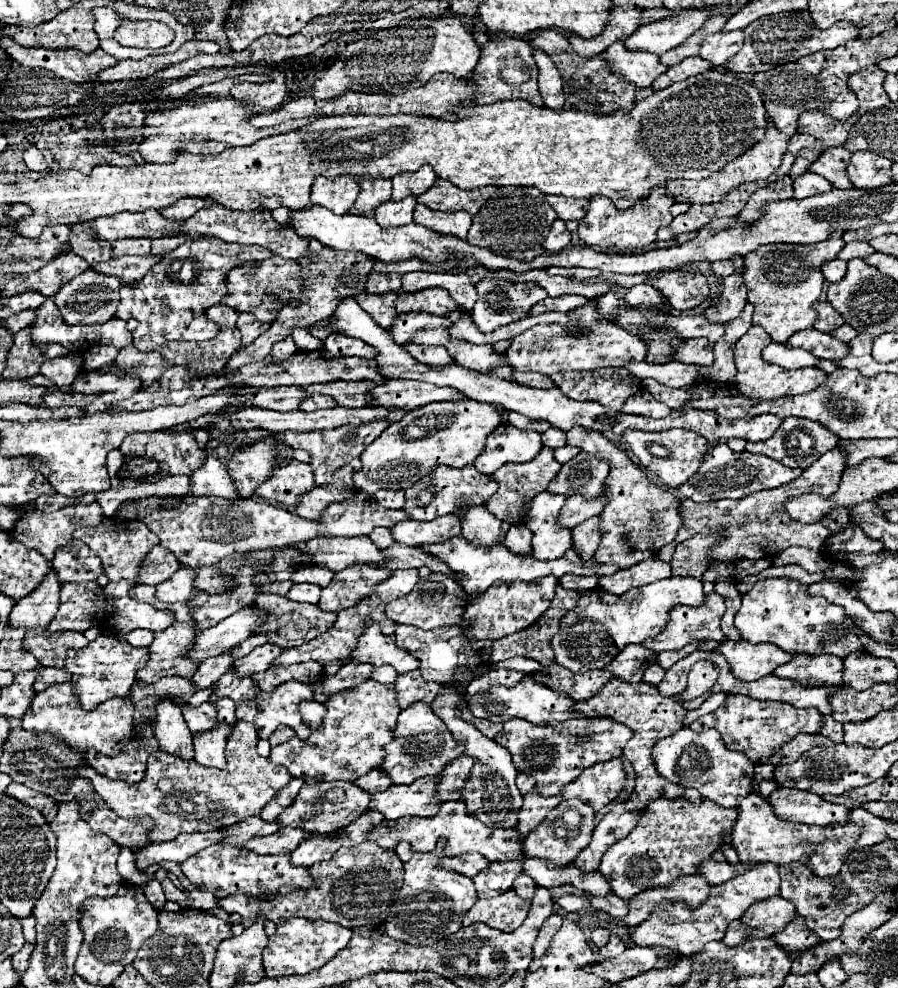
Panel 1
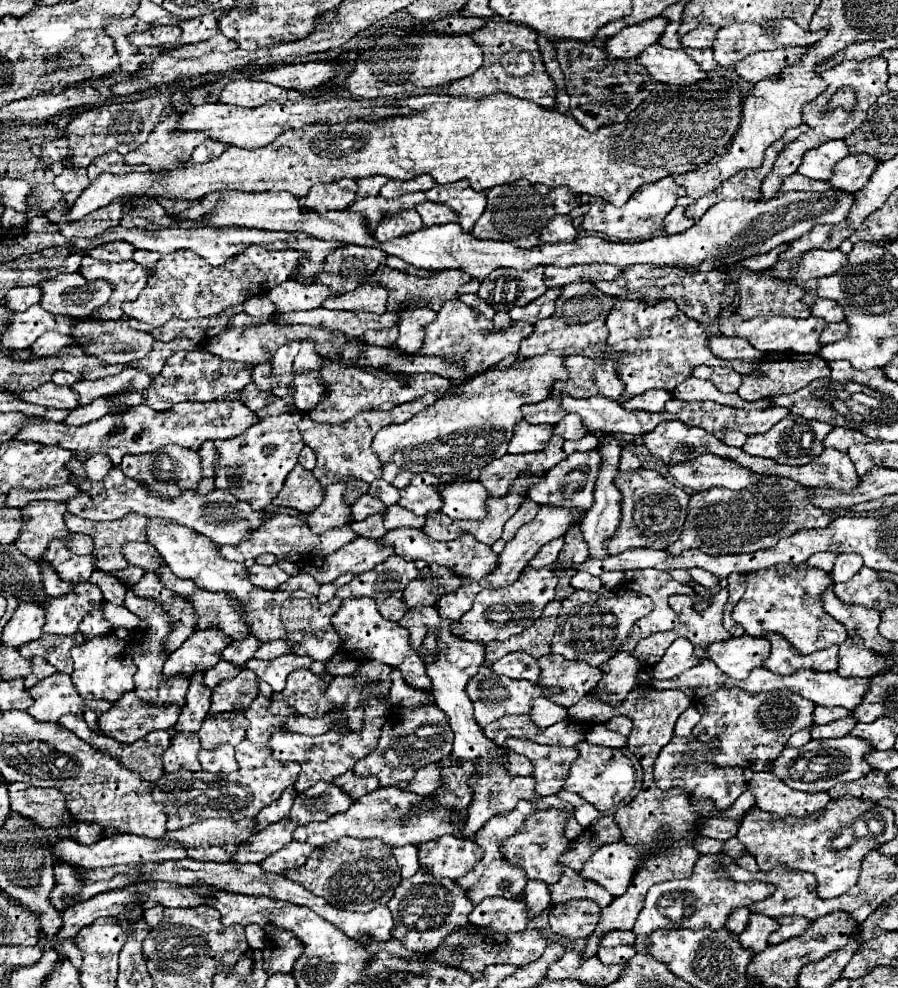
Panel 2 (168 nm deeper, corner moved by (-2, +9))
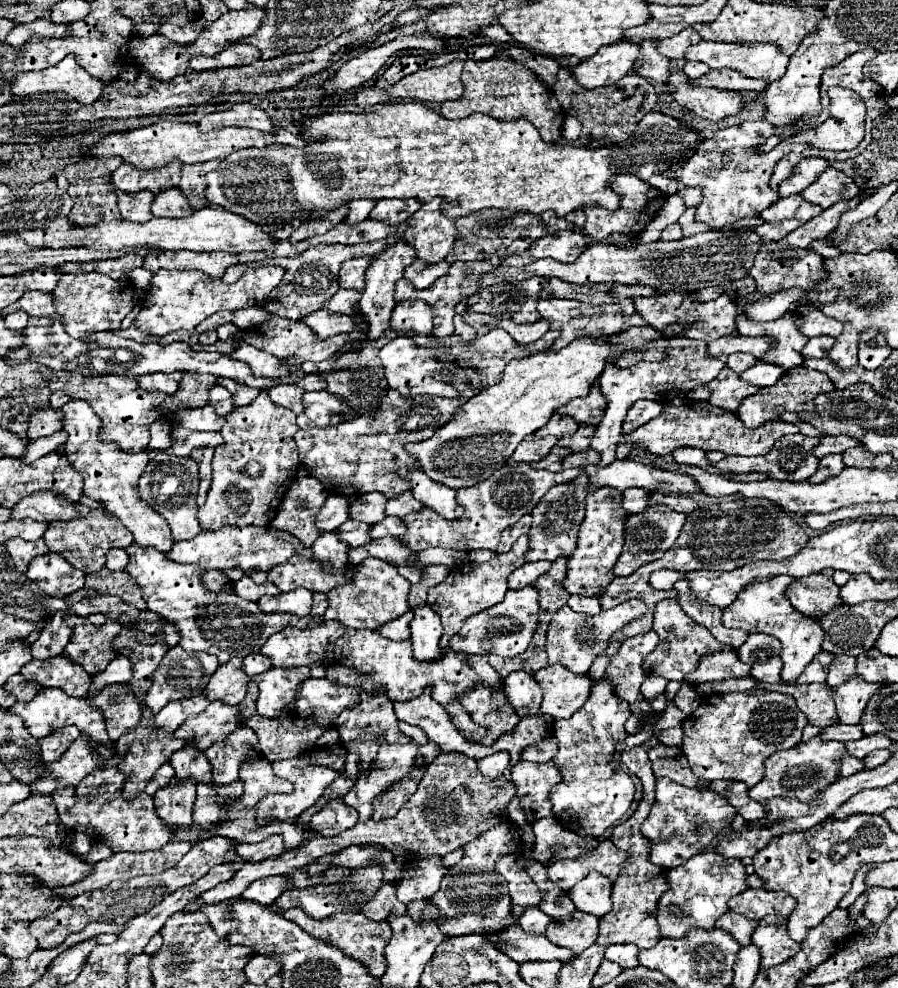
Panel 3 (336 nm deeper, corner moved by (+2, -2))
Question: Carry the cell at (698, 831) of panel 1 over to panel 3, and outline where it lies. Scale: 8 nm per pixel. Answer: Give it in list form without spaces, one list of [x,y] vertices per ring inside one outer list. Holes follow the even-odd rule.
[[[590,872],[582,882],[578,882],[570,892],[572,902],[576,904],[576,910],[604,916],[610,912],[610,894],[612,894],[612,882],[610,878],[602,876],[600,872]]]

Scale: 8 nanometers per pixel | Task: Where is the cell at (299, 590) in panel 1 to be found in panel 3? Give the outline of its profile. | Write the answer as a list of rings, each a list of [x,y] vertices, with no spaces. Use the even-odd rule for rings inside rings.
[[[296,588],[278,596],[264,596],[258,604],[262,612],[288,612],[296,616],[308,616],[312,608],[312,592],[306,588]]]

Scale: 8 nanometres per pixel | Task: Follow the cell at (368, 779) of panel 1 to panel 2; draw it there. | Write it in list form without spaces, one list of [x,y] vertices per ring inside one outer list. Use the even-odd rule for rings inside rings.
[[[348,771],[342,777],[336,777],[334,783],[340,785],[344,793],[352,793],[352,799],[364,797],[364,793],[372,793],[372,789],[378,789],[376,777],[356,777],[354,771]]]

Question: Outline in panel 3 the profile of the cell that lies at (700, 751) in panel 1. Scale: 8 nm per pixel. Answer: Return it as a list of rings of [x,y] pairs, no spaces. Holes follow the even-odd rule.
[[[658,778],[656,782],[656,802],[642,824],[642,834],[654,842],[650,860],[666,870],[672,870],[690,856],[698,854],[710,844],[736,816],[736,808],[714,790],[696,790],[680,786],[668,778]]]

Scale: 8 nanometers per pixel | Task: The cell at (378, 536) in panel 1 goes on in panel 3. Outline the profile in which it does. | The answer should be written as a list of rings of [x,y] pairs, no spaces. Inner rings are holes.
[[[346,520],[342,526],[340,526],[340,536],[344,536],[344,542],[350,546],[350,548],[358,548],[358,546],[364,546],[368,542],[372,542],[370,538],[370,524],[364,524],[364,522],[356,522],[356,520]]]

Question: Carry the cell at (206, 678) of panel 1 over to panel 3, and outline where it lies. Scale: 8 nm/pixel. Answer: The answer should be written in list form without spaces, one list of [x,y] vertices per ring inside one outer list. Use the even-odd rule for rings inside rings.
[[[188,742],[184,748],[174,752],[170,758],[170,764],[176,770],[176,776],[196,776],[198,782],[212,778],[210,764],[204,758],[204,752],[196,748],[196,744]]]

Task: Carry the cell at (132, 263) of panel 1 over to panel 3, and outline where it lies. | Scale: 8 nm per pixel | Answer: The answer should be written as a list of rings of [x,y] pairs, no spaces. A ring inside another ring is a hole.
[[[100,272],[64,274],[52,294],[56,300],[56,310],[62,312],[66,332],[72,338],[86,338],[98,330],[120,330],[124,316],[128,316],[136,306],[134,286],[130,282],[114,280]]]

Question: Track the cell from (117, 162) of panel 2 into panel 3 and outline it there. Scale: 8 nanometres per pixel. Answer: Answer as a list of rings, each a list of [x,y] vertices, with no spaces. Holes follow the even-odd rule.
[[[114,188],[118,202],[120,202],[120,214],[124,220],[132,222],[146,222],[152,218],[150,204],[154,200],[154,194],[150,190],[140,190],[136,194],[126,194],[118,188]]]

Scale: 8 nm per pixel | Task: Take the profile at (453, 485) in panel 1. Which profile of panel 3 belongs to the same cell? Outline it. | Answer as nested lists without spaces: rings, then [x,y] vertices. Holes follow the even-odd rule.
[[[406,492],[406,494],[398,496],[398,498],[388,500],[388,504],[386,504],[386,514],[388,514],[388,516],[404,518],[406,514],[410,514],[410,512],[420,512],[422,508],[424,508],[424,504],[420,504],[418,500],[414,500],[412,492]]]

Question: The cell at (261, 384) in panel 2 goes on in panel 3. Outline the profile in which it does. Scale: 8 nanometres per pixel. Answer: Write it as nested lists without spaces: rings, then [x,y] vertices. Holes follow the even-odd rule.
[[[220,378],[220,384],[226,386],[232,392],[234,404],[238,404],[238,406],[246,406],[246,404],[250,404],[258,396],[258,390],[256,388],[246,386],[246,384],[240,384],[240,382],[232,380],[232,378]]]

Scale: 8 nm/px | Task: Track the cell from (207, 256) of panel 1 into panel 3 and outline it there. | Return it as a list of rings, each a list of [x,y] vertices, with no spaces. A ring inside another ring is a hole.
[[[260,266],[246,270],[238,282],[226,286],[222,280],[210,278],[204,272],[196,270],[158,270],[144,290],[144,306],[136,314],[134,326],[140,332],[148,332],[152,336],[166,336],[174,330],[194,330],[204,318],[212,316],[218,310],[234,312],[240,308],[262,304],[280,284],[282,276],[284,268],[280,266]]]

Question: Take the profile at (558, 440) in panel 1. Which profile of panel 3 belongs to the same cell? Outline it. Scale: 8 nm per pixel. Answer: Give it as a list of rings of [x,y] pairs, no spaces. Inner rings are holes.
[[[580,424],[578,430],[574,434],[566,434],[562,438],[558,438],[558,444],[568,448],[570,452],[584,452],[590,448],[590,438],[592,438],[592,428],[588,424]]]

